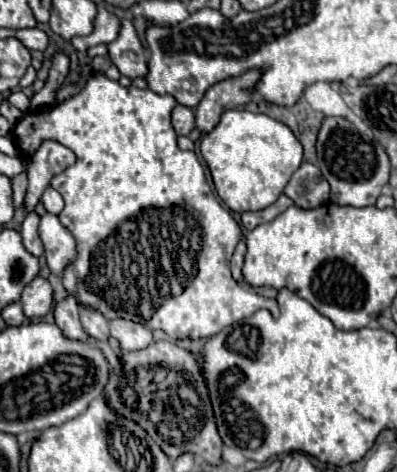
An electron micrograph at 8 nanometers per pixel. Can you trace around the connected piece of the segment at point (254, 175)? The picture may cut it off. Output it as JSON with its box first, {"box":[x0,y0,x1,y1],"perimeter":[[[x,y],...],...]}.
{"box":[200,110,302,212],"perimeter":[[[226,110],[220,124],[202,138],[200,152],[210,168],[222,202],[234,212],[264,210],[282,194],[292,174],[302,164],[302,146],[294,132],[266,116],[248,110]]]}

